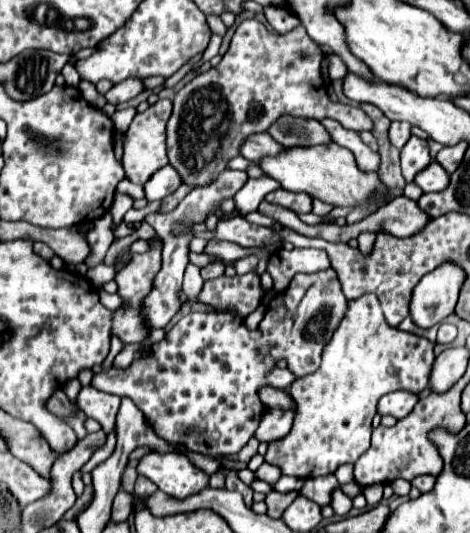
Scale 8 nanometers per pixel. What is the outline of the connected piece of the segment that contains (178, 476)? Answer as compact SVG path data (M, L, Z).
M151 452L143 456L137 472L155 482L159 490L179 500L193 496L209 486L209 474L191 464L191 460L185 454L175 452Z

